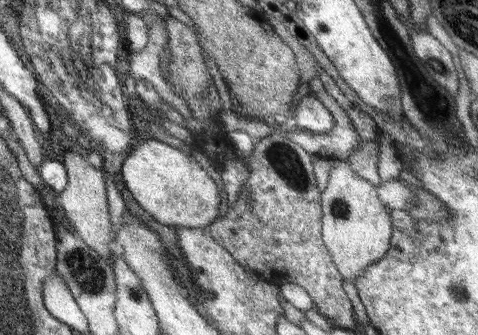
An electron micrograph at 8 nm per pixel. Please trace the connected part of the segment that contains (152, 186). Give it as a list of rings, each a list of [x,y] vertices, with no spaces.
[[[158,139],[139,141],[123,161],[124,182],[138,204],[160,224],[204,228],[218,216],[220,192],[206,172],[184,152]]]

